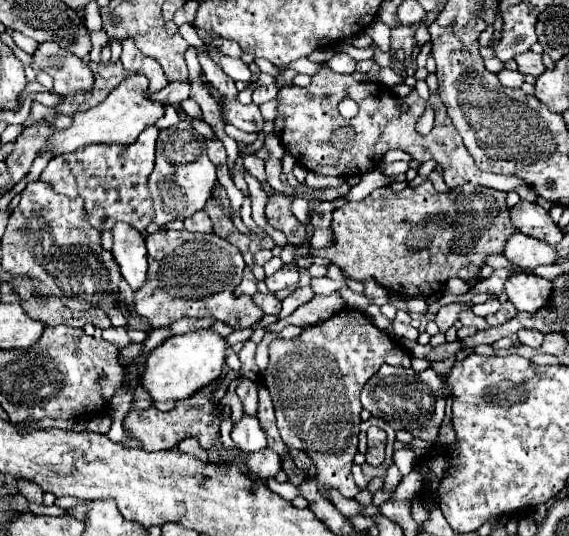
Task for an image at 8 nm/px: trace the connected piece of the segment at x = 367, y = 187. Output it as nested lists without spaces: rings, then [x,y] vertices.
[[[373,168],[371,172],[365,172],[361,176],[361,182],[357,186],[353,186],[347,194],[343,194],[341,198],[345,200],[351,200],[351,202],[357,202],[361,198],[365,198],[369,192],[373,192],[375,188],[384,187],[388,182],[403,182],[406,180],[406,174],[400,174],[397,176],[390,176],[389,178],[379,170],[379,168]]]

